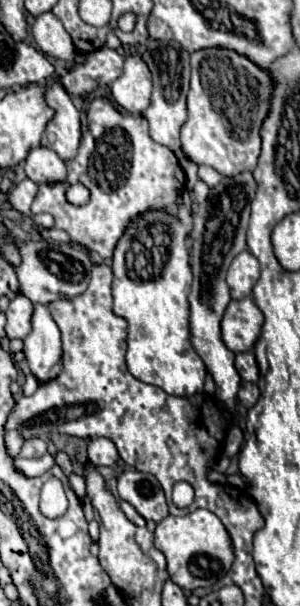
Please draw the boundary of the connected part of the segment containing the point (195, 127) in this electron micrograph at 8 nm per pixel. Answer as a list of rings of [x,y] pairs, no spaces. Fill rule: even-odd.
[[[203,48],[191,54],[191,90],[187,96],[189,118],[181,128],[181,146],[195,164],[207,164],[223,176],[233,176],[245,168],[253,170],[261,154],[261,126],[271,112],[275,80],[269,70],[259,68],[247,56],[229,48]]]

